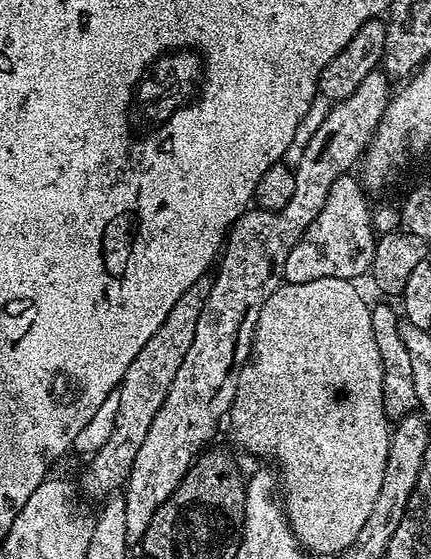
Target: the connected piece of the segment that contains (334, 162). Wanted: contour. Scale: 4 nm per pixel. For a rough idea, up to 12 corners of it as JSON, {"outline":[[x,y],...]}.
{"outline":[[391,99],[330,107],[278,212],[233,223],[123,488],[139,542],[233,406],[259,310]]}

